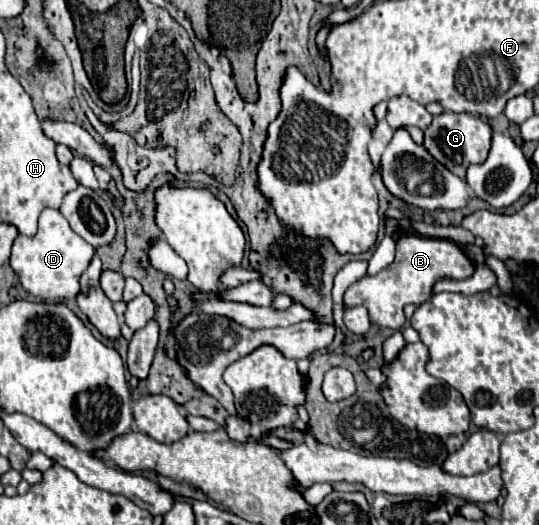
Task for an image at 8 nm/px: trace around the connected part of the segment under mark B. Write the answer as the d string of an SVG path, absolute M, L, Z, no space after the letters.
M404 233L396 241L396 259L390 267L382 269L374 277L362 277L360 281L352 283L344 297L344 309L364 305L370 313L370 321L376 323L378 327L386 329L400 329L406 321L404 317L404 305L408 303L424 303L430 299L432 285L438 279L466 279L474 273L474 265L470 259L464 255L464 251L448 239L430 239L430 237L420 237L414 233Z

